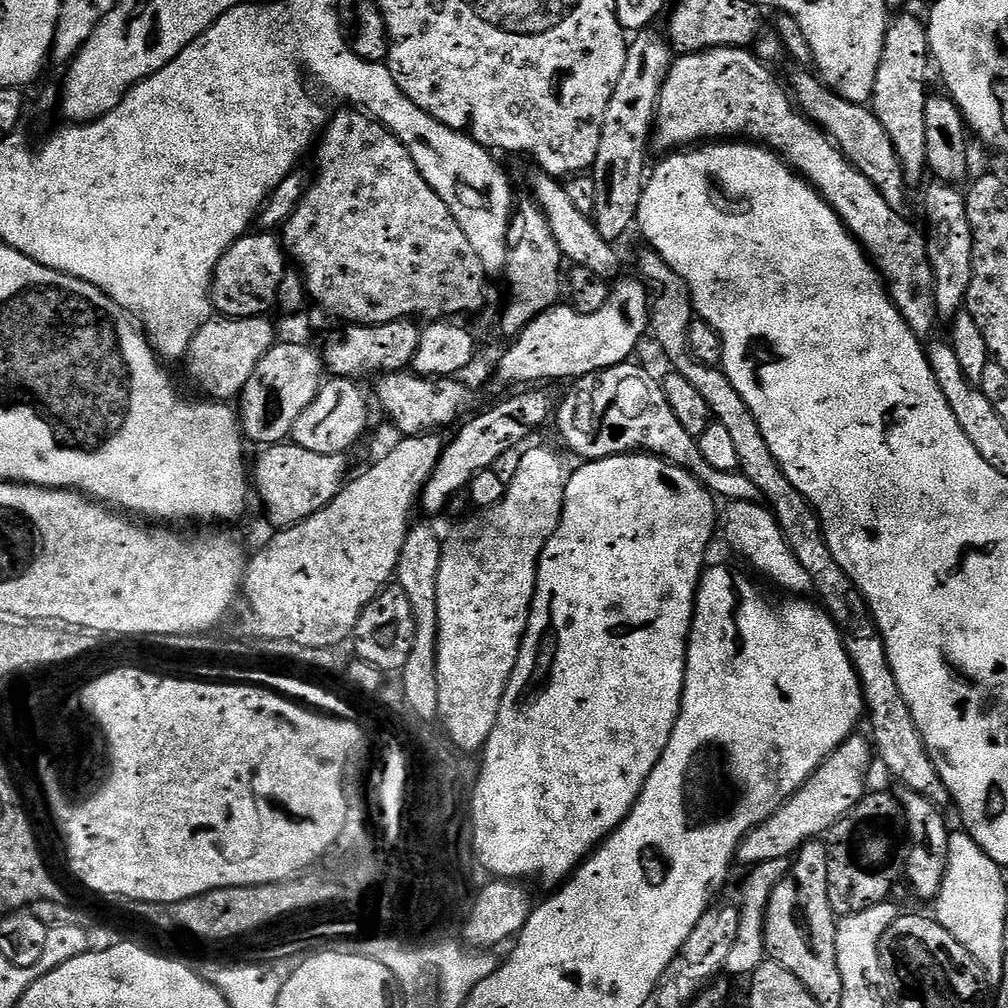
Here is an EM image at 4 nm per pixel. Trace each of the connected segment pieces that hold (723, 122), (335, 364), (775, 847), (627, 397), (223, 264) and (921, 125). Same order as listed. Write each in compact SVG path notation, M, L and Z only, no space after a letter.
M708 48L704 52L690 52L673 59L672 69L668 71L666 82L660 91L660 106L654 125L654 144L664 150L684 150L697 142L724 142L729 138L747 138L772 149L784 163L796 169L831 208L838 218L868 253L876 265L887 289L892 304L902 314L914 335L927 338L936 328L938 313L932 289L932 263L928 257L928 241L907 219L907 215L895 212L882 198L882 194L848 159L832 139L821 132L812 121L804 117L796 107L789 89L776 81L769 65L753 54L748 48Z
M415 319L395 320L389 324L354 324L345 327L345 332L336 332L322 347L322 368L329 377L342 380L359 381L360 376L372 376L387 374L390 372L405 371L411 365L412 359L416 357L416 351L420 345L422 328Z
M853 734L847 736L830 755L818 766L818 770L799 790L787 800L778 811L762 823L755 824L742 838L739 848L736 850L736 860L739 863L755 866L762 862L774 862L775 860L788 860L795 857L803 844L815 841L828 833L855 804L866 795L868 784L868 771L874 764L874 748L867 735Z
M625 362L594 374L586 374L571 385L554 412L554 424L560 431L560 440L581 461L601 460L625 454L647 454L668 460L674 466L685 468L695 476L713 497L724 502L741 500L757 503L761 499L758 486L742 471L714 470L702 458L697 437L686 434L682 422L666 402L663 383L655 380L636 362Z
M257 231L256 236L252 235L245 234L230 245L212 275L212 307L221 317L234 320L267 317L268 311L276 308L278 285L286 271L284 245L271 232Z
M900 14L900 16L891 21L888 25L888 32L884 35L884 45L882 46L882 58L878 62L878 74L874 82L874 90L872 91L872 98L870 107L872 112L878 118L878 122L882 122L882 130L886 130L886 134L890 134L890 142L894 142L894 150L898 154L898 158L902 162L902 170L904 171L904 179L908 181L909 185L916 186L916 183L923 178L924 172L926 176L926 169L928 168L928 159L926 158L926 102L928 101L930 92L929 89L924 89L924 83L928 80L928 64L930 68L930 53L928 50L928 30L923 19L919 20L916 16L904 16L908 14Z

